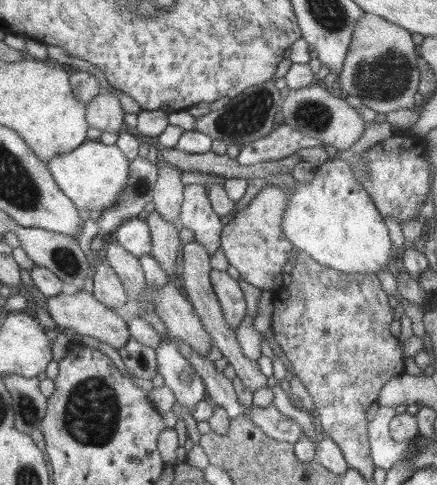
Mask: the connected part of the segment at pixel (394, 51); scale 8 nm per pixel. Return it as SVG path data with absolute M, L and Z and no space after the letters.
M364 13L352 33L346 61L337 82L340 91L357 96L376 113L414 108L419 87L417 51L418 46L412 41L411 32L377 14Z

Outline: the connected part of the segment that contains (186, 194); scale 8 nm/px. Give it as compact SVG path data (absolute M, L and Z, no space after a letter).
M193 183L184 187L177 224L192 230L195 241L202 245L210 256L218 253L221 246L222 220L212 209L206 185Z

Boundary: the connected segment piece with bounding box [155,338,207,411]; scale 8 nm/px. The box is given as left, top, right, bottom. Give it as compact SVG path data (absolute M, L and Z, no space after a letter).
M161 340L155 351L157 370L163 374L164 384L172 389L180 407L192 411L207 394L203 380L173 340Z

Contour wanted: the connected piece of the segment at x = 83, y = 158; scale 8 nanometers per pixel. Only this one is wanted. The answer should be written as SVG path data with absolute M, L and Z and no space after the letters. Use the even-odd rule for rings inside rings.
M86 140L72 152L55 156L46 162L60 190L72 200L81 213L106 211L119 199L126 188L129 160L116 145L106 145L99 140Z

